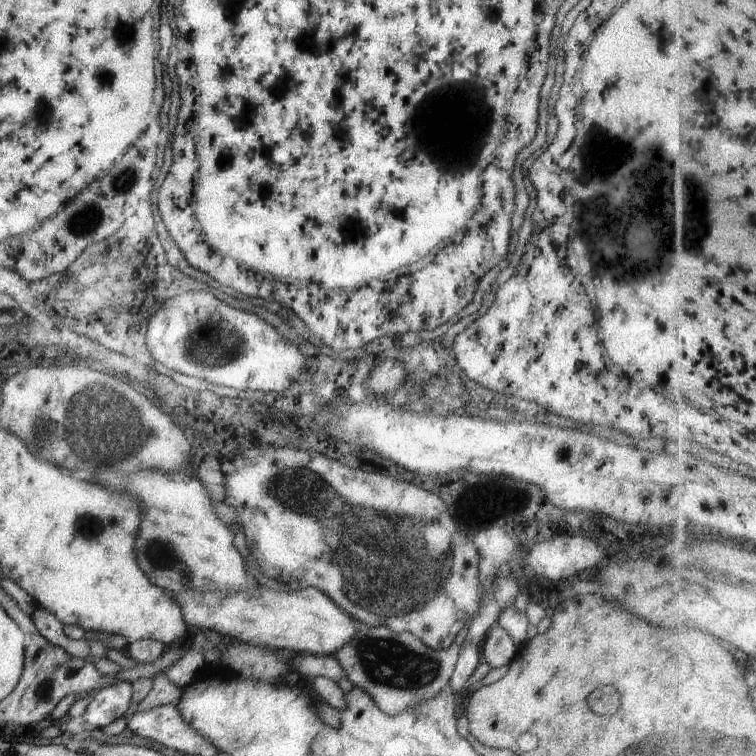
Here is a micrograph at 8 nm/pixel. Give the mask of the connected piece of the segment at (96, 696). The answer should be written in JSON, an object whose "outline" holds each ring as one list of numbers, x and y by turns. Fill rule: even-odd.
{"outline":[[113,682,93,692,81,718,93,729,100,729,106,737,116,737,126,728,123,714,131,702,131,694,129,682]]}

